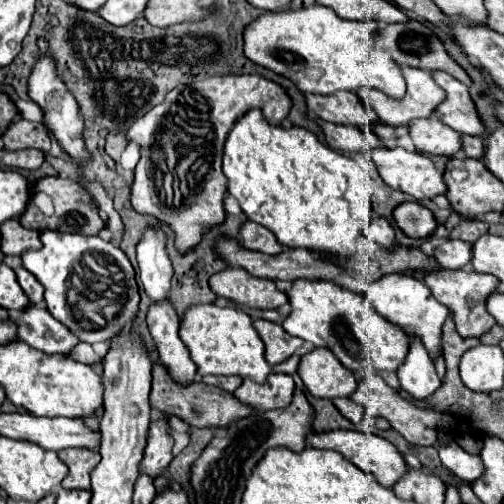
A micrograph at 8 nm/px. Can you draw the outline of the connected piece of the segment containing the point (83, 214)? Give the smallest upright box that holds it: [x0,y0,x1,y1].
[18,176,104,236]

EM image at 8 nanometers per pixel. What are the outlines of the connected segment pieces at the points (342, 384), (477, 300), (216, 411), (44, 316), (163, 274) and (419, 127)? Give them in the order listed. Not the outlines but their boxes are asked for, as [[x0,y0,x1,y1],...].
[[298,348,356,398],[424,268,498,338],[150,364,254,428],[16,304,80,356],[136,228,172,302],[410,118,460,156]]

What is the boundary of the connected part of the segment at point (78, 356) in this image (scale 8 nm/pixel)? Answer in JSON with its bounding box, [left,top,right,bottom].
[74,342,102,366]

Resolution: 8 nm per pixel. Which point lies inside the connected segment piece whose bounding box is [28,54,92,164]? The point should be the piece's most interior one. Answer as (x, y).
(62, 116)

